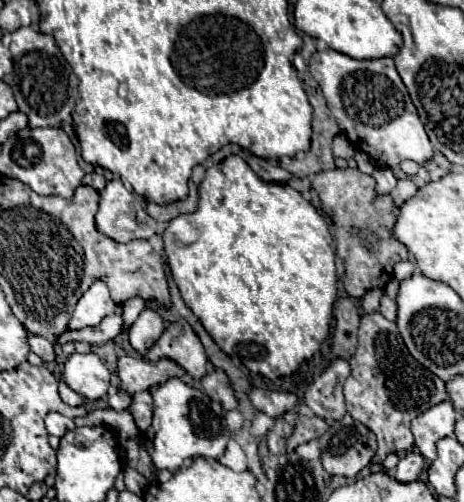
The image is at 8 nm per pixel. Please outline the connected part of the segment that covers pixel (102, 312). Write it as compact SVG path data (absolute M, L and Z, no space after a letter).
M95 280L89 290L79 298L73 318L69 322L71 330L81 330L87 326L97 326L105 316L117 312L117 302L111 298L109 288L103 280Z

